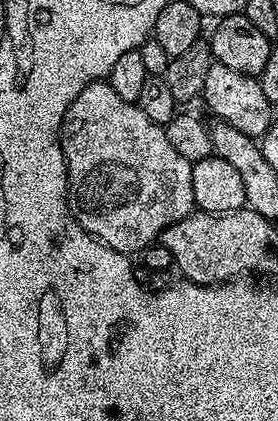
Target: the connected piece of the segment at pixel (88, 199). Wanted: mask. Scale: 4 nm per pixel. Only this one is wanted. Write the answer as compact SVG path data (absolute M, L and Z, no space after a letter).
M100 81L90 83L88 87L81 89L81 93L77 93L73 105L69 105L69 109L65 113L63 124L59 130L58 142L63 150L67 166L67 204L71 207L73 217L93 238L109 245L109 249L117 249L122 255L128 257L138 256L146 247L152 246L162 236L165 228L181 221L186 215L190 215L196 210L195 198L193 197L192 164L185 161L185 157L181 157L181 153L177 153L177 149L173 149L173 145L169 145L169 137L165 137L163 128L163 125L155 124L145 117L145 113L141 111L137 103L130 103L119 96L111 88L110 82Z

